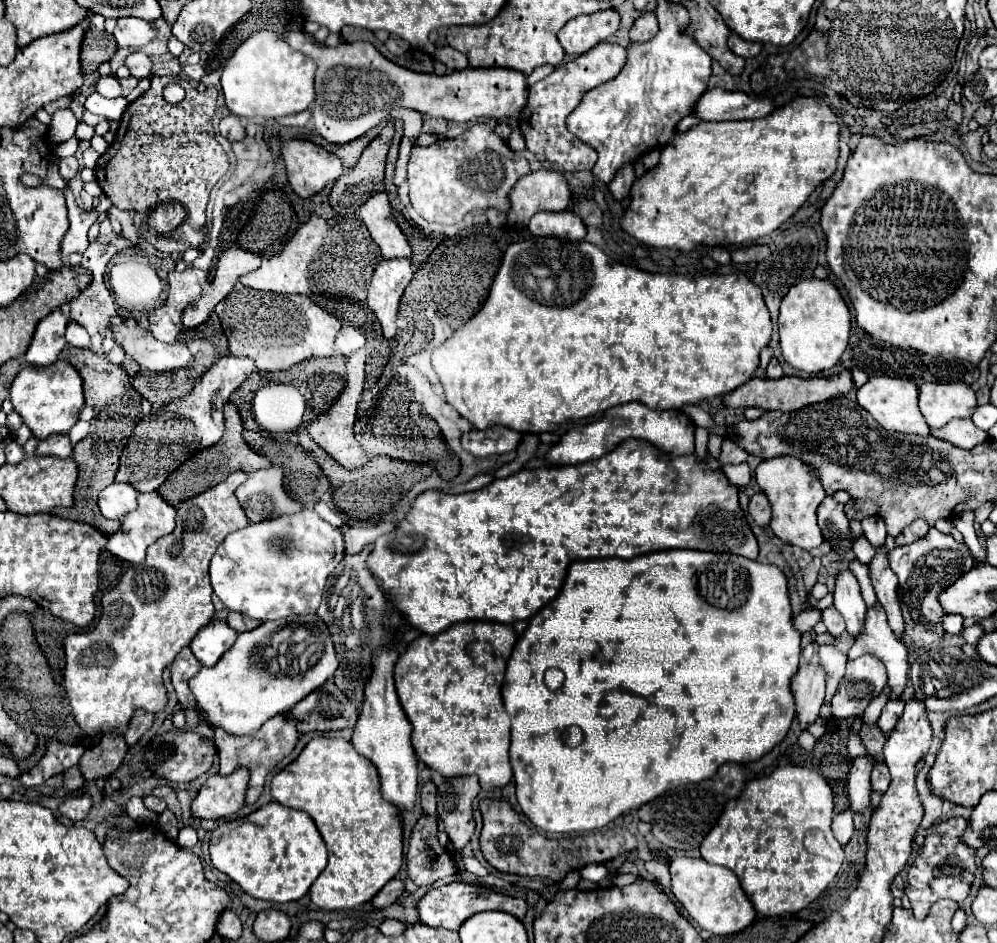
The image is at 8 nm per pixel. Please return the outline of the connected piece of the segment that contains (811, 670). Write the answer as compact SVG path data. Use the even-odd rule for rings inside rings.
M803 664L791 678L791 694L797 700L799 730L807 730L817 718L825 698L825 672L819 664Z

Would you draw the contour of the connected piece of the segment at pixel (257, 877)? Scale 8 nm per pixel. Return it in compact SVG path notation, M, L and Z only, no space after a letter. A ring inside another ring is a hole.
M269 802L245 818L221 822L211 832L211 862L237 882L249 896L285 904L299 900L327 866L327 848L313 822L303 810Z

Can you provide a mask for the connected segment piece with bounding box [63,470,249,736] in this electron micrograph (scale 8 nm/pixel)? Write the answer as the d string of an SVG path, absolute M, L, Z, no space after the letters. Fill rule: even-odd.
M239 470L239 472L233 472L233 474L231 474L227 480L223 480L221 484L205 490L203 494L199 494L199 496L195 496L195 498L191 498L191 500L181 502L179 508L177 508L177 524L175 524L175 530L173 530L171 534L163 536L163 540L157 540L157 542L147 550L145 562L143 562L143 564L137 564L137 566L131 566L131 568L123 574L123 578L121 578L121 582L117 584L117 588L113 588L111 592L103 594L103 598L101 598L101 612L99 612L99 618L97 618L95 626L89 628L87 632L69 634L69 636L65 638L65 660L67 660L67 664L65 664L65 674L63 674L63 676L65 676L65 678L63 678L63 688L65 688L67 696L69 696L69 702L71 702L75 720L77 720L77 724L83 728L85 736L95 736L97 732L103 732L103 734L107 734L107 732L125 732L125 730L127 730L127 722L131 720L131 714L133 714L135 708L141 706L141 708L145 708L147 712L157 714L157 712L167 704L167 694L165 694L163 680L161 680L163 670L165 670L167 664L177 656L177 652L179 652L181 648L185 648L185 646L191 644L191 640L195 638L195 634L197 634L205 624L209 624L209 622L213 620L213 614L215 614L215 608L213 608L213 602L211 602L213 588L211 588L211 584L209 584L209 560L211 560L211 556L215 554L215 548L223 542L223 538L225 538L227 534L239 530L239 528L245 528L245 526L249 524L243 508L239 506L237 496L235 496L235 488L241 486L245 480L247 480L247 474L245 474L245 472L241 472L241 470Z

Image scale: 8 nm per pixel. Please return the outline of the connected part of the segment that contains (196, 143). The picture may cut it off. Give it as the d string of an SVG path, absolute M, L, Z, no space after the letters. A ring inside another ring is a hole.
M153 76L151 88L127 106L127 112L123 114L121 124L115 132L113 144L97 162L99 186L103 188L103 192L111 198L111 202L117 208L135 210L139 216L147 216L149 210L153 210L161 202L179 202L181 206L185 206L185 210L189 210L189 216L179 228L175 228L175 232L167 236L145 236L147 242L151 242L161 252L183 254L187 248L201 248L205 242L205 216L203 214L207 208L209 192L217 184L217 180L229 170L229 158L225 150L219 146L213 126L211 126L211 120L215 114L215 100L217 100L217 90L213 86L207 86L205 92L197 92L185 78ZM171 82L177 82L185 88L185 98L179 104L171 104L163 98L163 90Z

